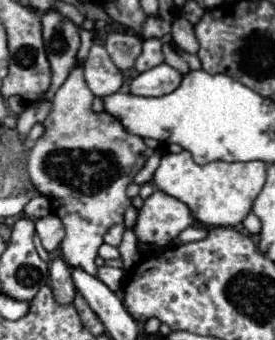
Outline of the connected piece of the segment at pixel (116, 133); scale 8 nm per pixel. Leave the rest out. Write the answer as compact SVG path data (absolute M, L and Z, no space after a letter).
M75 67L53 97L53 109L43 123L45 133L35 141L35 147L29 153L27 169L31 183L41 195L49 197L55 215L61 219L65 227L65 237L61 241L61 251L65 261L71 267L83 267L87 273L97 275L95 257L99 247L103 245L103 235L107 233L109 227L123 223L123 213L131 203L131 199L125 195L127 185L145 165L149 153L153 155L153 149L147 147L145 153L145 141L141 137L127 133L117 117L109 113L95 113L91 109L91 101L93 93L83 81L83 69Z

